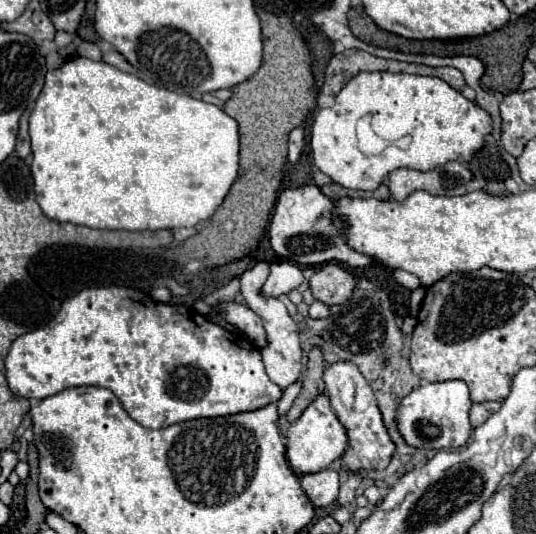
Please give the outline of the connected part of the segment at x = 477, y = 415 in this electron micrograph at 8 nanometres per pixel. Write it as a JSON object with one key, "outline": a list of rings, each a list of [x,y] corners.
{"outline":[[[480,402],[480,404],[474,404],[472,410],[470,410],[470,422],[472,422],[472,428],[478,428],[490,414],[494,414],[496,410],[500,410],[500,402]]]}

